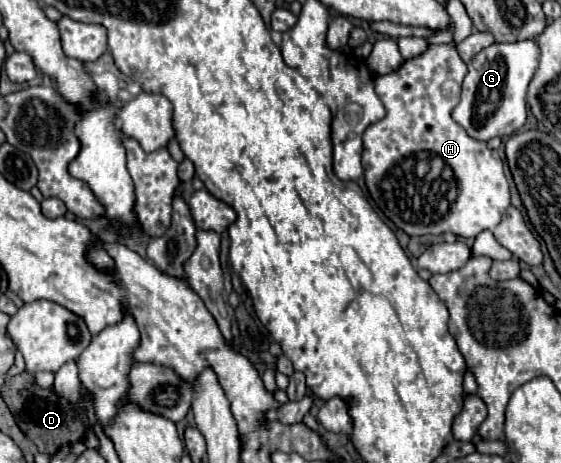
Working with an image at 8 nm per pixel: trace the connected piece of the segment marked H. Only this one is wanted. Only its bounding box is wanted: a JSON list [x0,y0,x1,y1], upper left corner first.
[363,39,509,237]

